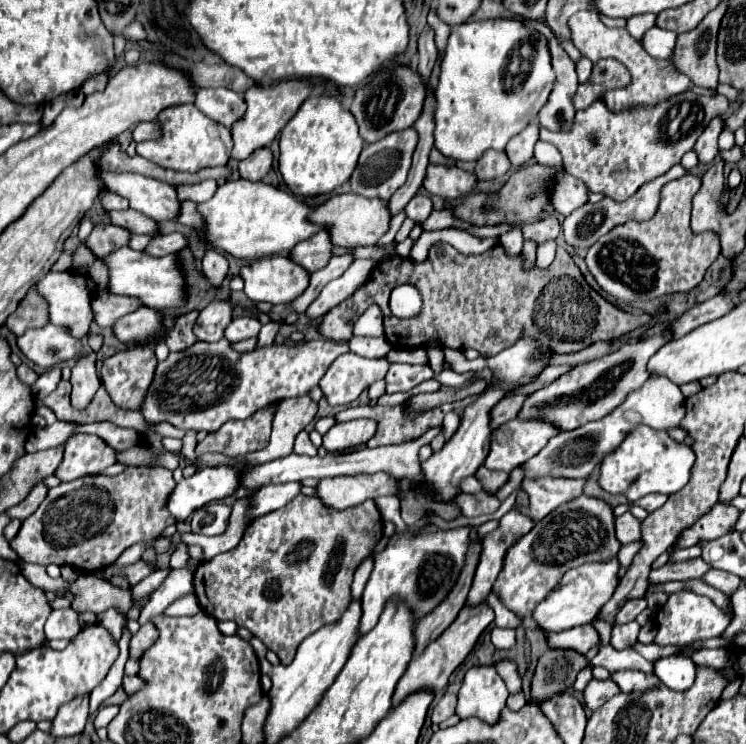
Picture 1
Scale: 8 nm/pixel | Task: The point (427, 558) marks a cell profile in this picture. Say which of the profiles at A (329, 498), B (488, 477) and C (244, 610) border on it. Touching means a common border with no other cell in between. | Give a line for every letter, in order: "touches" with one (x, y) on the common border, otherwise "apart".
A: touches (384, 495)
B: apart
C: touches (377, 509)

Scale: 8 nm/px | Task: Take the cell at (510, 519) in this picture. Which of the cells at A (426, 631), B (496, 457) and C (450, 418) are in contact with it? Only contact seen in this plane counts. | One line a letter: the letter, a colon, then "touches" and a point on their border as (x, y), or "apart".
A: touches (475, 571)
B: apart
C: apart

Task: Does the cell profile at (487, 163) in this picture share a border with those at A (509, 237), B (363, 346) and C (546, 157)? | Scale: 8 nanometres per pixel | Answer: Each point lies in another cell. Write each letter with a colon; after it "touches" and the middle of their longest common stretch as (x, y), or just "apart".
A: apart
B: apart
C: apart

